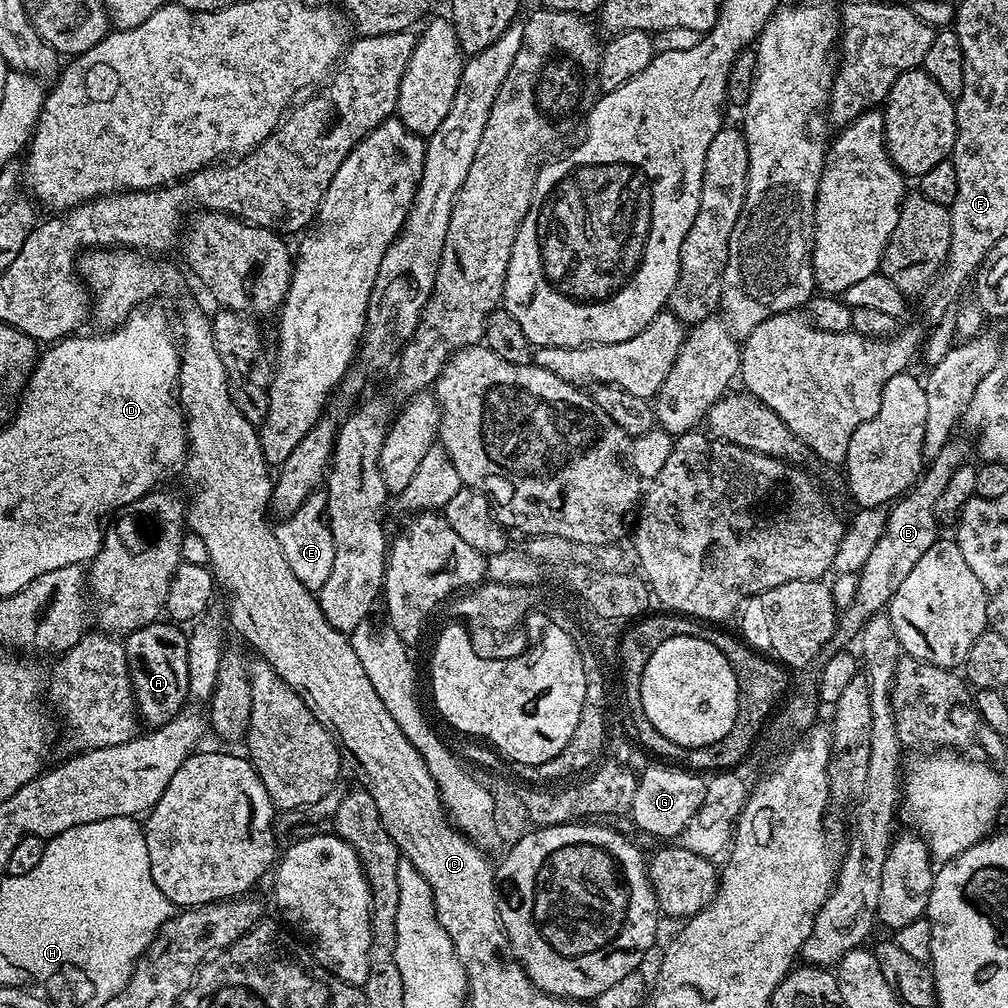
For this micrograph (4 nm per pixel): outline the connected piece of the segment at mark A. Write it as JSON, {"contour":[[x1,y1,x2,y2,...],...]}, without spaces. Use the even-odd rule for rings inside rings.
{"contour":[[159,620,140,627,124,640,127,666,130,670,132,692,135,695,136,710,139,719,148,724,147,727,160,727,172,720,184,707,188,700,189,675,187,673,187,633,180,630,175,623]]}

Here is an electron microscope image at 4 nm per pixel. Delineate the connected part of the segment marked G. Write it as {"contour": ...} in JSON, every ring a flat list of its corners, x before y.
{"contour":[[656,762,639,773,634,790,634,806,630,819,637,829,649,832,652,836,679,837,680,831,694,818,698,806,702,806,705,777,692,770,680,766,669,766,664,762]]}

